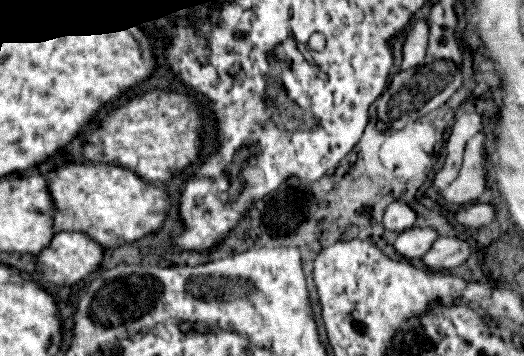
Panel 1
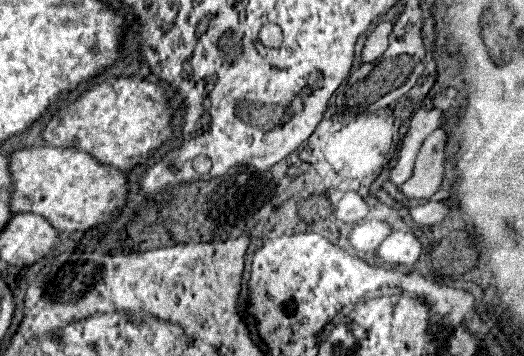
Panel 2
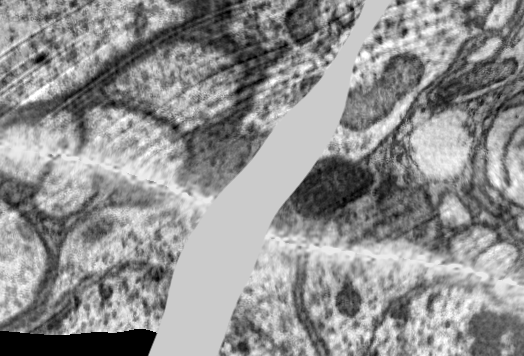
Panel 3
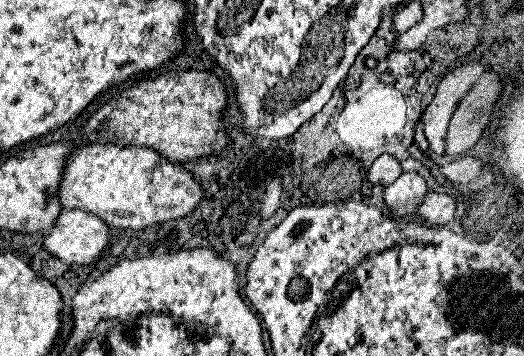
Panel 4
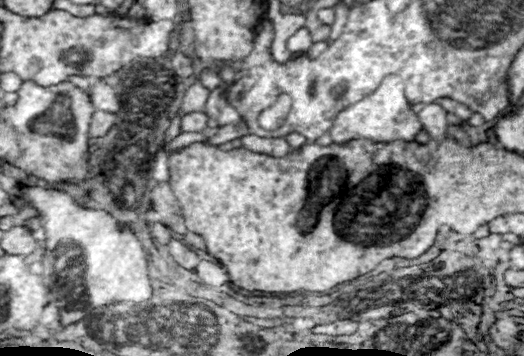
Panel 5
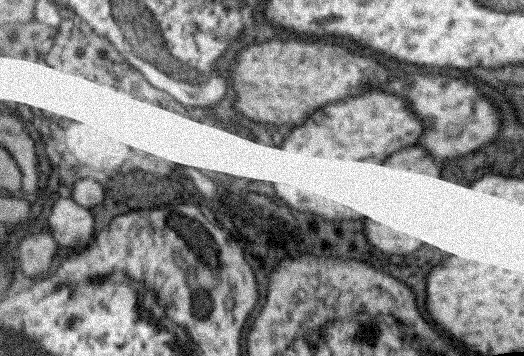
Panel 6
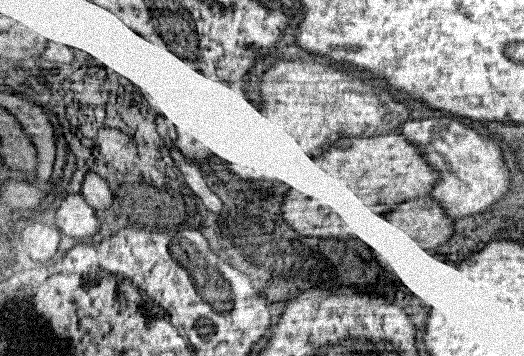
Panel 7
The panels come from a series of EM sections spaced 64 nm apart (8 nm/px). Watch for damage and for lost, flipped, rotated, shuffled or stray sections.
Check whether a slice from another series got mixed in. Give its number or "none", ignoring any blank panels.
5

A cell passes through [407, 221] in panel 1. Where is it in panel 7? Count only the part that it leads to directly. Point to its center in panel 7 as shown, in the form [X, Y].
[99, 194]

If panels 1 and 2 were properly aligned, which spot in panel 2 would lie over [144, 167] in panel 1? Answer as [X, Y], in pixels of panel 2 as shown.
[93, 152]

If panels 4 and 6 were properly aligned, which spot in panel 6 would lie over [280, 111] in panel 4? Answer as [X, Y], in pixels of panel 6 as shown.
[198, 87]

